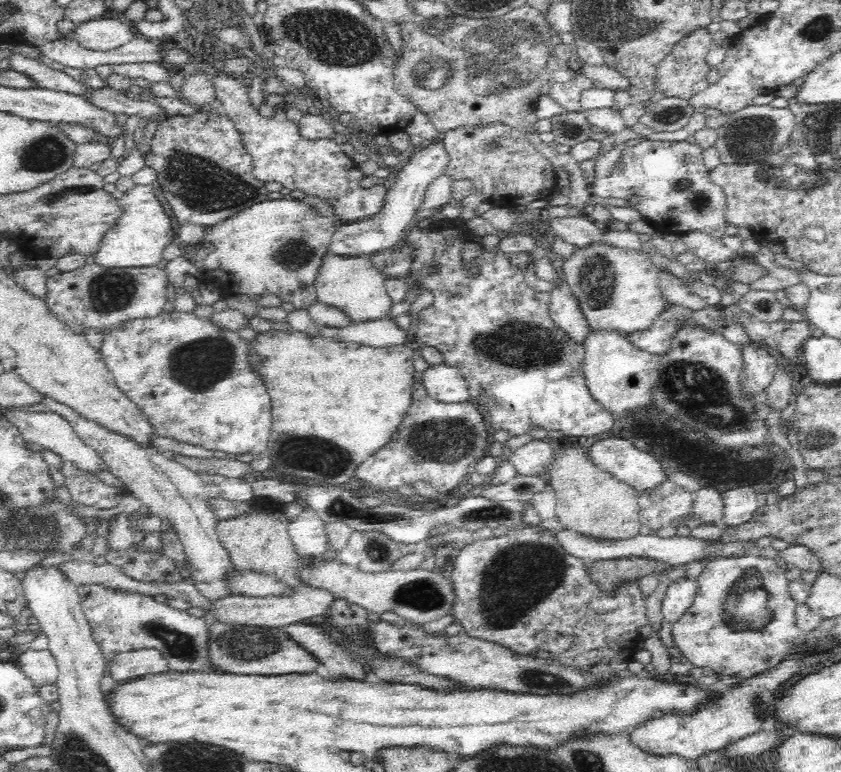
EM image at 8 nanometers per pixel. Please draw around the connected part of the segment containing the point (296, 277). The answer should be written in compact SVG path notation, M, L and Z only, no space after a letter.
M286 197L259 202L223 221L205 226L204 236L196 244L178 244L182 248L182 256L199 270L200 283L216 286L224 298L229 295L244 295L260 299L266 295L274 295L284 302L290 302L296 310L307 310L317 302L315 280L324 256L329 253L335 230L332 218L322 216L299 199Z

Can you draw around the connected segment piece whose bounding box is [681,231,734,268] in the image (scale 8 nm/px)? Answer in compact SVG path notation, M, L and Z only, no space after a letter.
M700 231L687 232L681 235L687 251L694 253L708 267L716 266L720 262L733 258L733 252L722 242L721 238L714 238Z

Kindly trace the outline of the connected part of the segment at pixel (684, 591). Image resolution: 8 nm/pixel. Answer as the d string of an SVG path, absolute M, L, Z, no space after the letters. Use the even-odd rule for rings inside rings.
M683 577L678 582L672 582L666 589L662 602L662 614L665 621L672 625L690 610L697 594L697 580Z

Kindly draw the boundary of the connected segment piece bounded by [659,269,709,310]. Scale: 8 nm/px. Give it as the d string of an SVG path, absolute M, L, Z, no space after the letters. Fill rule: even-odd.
M660 269L660 286L663 290L663 296L672 307L682 307L682 309L702 310L709 305L697 294L694 294L689 285L683 280L676 278Z

